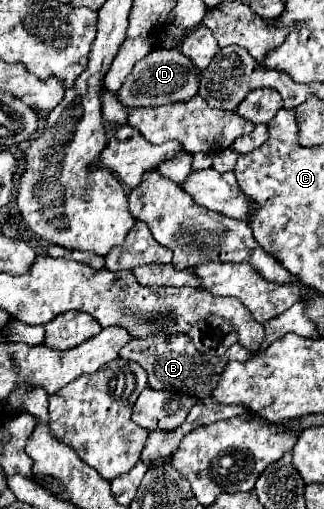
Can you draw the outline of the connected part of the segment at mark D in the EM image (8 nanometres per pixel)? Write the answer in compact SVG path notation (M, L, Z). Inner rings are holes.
M154 48L140 62L134 64L132 72L126 76L126 82L116 92L116 98L122 106L164 106L170 102L190 100L198 94L202 70L198 70L190 58L186 58L178 48Z

